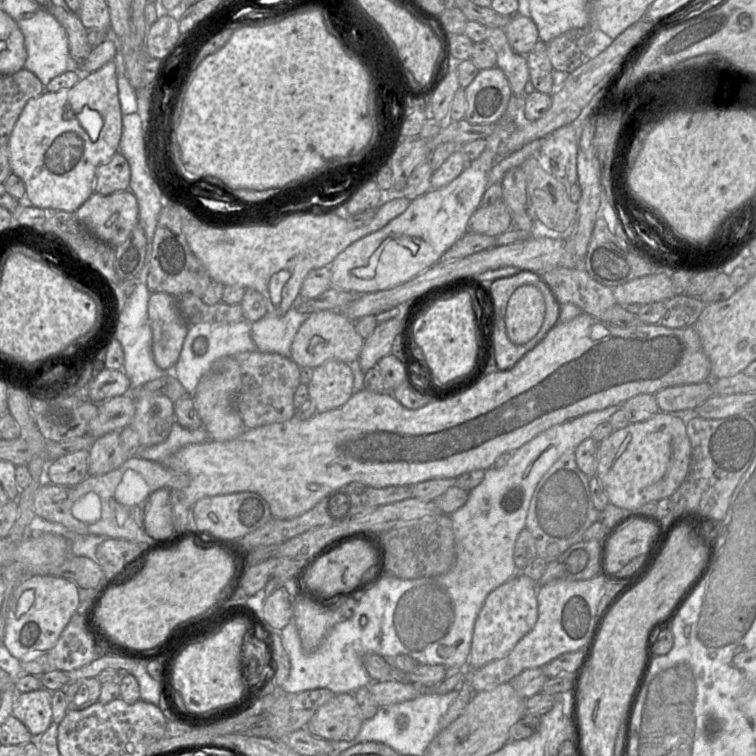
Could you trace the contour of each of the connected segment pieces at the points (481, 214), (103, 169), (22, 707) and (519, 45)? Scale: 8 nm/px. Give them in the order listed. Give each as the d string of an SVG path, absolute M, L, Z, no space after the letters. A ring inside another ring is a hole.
M503 200L487 207L478 207L468 223L468 231L494 237L511 227L511 212Z
M118 151L110 160L98 167L94 181L94 192L110 195L116 191L130 190L129 183L129 163Z
M41 688L27 693L17 693L12 715L29 729L34 739L37 739L53 722L52 692Z
M524 8L512 16L504 30L512 49L521 55L527 55L539 40L537 26Z

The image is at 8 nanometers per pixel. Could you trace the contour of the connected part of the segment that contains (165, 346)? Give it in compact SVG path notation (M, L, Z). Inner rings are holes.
M167 293L150 294L147 312L154 362L162 371L171 372L180 355L188 325L179 313L177 299Z

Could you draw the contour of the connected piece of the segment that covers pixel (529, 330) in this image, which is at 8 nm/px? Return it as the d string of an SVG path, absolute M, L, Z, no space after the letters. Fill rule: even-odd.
M533 285L518 287L508 300L504 323L511 343L523 345L540 330L545 317L545 301Z

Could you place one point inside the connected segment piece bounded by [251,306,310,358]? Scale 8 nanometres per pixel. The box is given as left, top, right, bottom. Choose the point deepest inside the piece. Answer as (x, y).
(271, 334)

